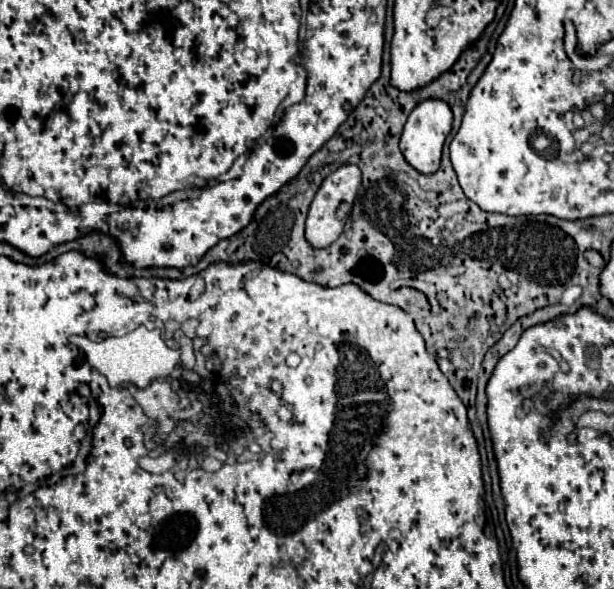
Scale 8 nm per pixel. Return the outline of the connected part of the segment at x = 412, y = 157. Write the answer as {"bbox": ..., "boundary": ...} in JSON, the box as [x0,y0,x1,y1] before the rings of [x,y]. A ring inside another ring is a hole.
{"bbox":[401,98,453,174],"boundary":[[[429,98],[413,108],[409,114],[409,120],[403,128],[401,134],[401,152],[405,160],[421,174],[435,174],[439,170],[441,162],[441,150],[445,144],[445,138],[451,134],[451,124],[453,124],[453,112],[447,102]]]}

